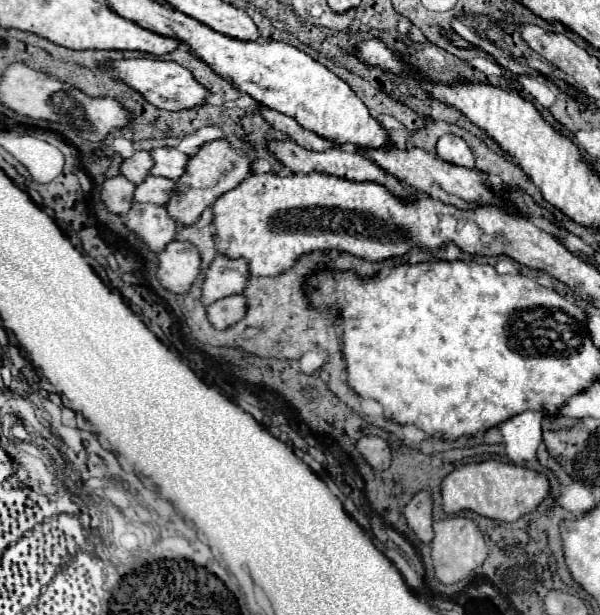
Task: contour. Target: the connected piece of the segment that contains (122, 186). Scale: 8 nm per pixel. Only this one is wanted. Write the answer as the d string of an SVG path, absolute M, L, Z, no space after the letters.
M115 176L115 178L107 178L103 182L103 202L105 206L123 216L129 212L129 208L133 206L133 192L135 192L135 184L129 182L125 176Z

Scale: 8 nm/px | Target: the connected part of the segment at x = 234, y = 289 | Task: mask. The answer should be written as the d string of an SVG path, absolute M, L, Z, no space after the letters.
M219 254L207 272L203 284L203 302L213 304L225 296L245 292L249 278L251 274L247 258L227 258Z

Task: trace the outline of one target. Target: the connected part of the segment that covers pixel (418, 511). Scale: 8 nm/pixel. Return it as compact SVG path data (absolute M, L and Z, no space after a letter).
M421 490L413 496L413 500L403 510L407 524L415 532L415 536L429 544L433 540L433 498L429 490Z

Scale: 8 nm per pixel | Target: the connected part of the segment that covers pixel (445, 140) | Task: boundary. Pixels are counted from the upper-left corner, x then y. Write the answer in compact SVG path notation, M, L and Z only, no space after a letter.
M443 136L437 142L437 156L445 162L451 162L455 166L463 166L463 168L475 168L475 158L469 150L469 146L465 144L463 138L459 136Z

